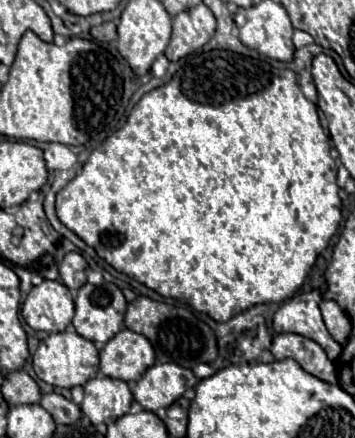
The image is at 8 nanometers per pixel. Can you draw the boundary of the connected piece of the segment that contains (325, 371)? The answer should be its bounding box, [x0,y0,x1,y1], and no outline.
[270,333,338,383]

